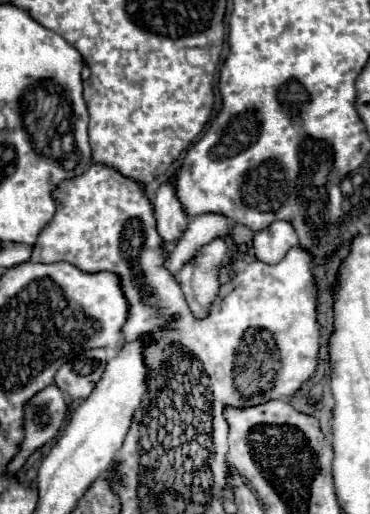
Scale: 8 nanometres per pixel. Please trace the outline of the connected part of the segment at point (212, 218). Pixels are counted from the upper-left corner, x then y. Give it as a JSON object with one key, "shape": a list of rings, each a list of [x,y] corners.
{"shape":[[[207,212],[195,216],[189,222],[185,234],[179,238],[173,252],[167,254],[165,268],[171,270],[171,274],[175,276],[183,268],[183,262],[187,262],[187,258],[195,258],[195,250],[199,250],[203,242],[211,242],[211,238],[229,238],[229,232],[231,232],[231,220],[223,214]]]}

